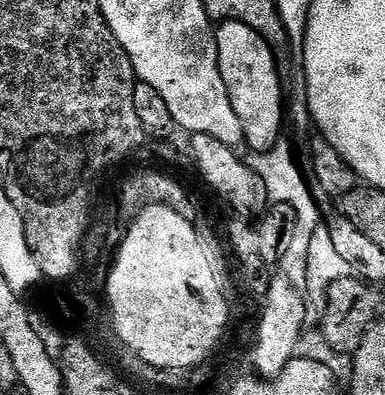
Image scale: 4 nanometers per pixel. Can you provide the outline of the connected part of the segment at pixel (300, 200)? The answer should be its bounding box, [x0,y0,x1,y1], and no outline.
[245,142,321,290]

